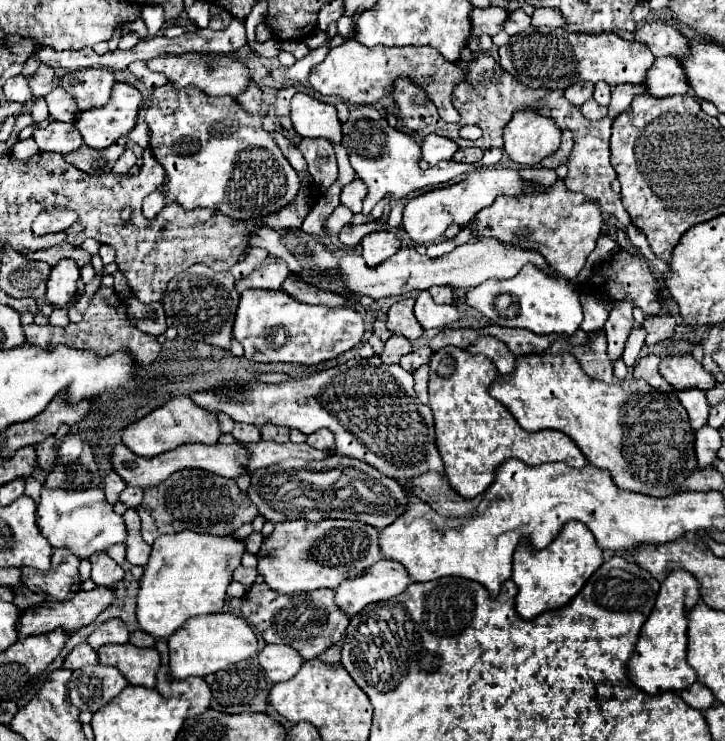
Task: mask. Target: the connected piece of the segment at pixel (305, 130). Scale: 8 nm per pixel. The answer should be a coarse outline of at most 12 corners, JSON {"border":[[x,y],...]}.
{"border":[[297,92],[291,122],[303,138],[341,144],[331,104]]}

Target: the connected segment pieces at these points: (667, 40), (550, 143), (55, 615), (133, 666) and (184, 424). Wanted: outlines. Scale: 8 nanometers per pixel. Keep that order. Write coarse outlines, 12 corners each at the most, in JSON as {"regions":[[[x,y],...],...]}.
{"regions":[[[647,22],[635,40],[659,56],[689,56],[687,38],[667,22]],[[517,110],[503,150],[533,168],[559,150],[553,118]],[[111,588],[27,608],[19,636],[73,634],[113,604]],[[105,644],[99,662],[129,684],[155,688],[159,652]],[[179,396],[127,426],[123,444],[153,458],[215,444],[217,416]]]}

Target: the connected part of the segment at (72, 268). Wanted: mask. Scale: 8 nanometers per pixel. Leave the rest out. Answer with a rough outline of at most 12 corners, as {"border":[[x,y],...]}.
{"border":[[63,258],[51,266],[45,294],[55,308],[77,292],[79,266]]}

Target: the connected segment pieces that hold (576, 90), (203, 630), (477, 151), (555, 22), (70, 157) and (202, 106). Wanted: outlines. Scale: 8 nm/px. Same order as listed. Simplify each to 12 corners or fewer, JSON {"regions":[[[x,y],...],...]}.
{"regions":[[[577,82],[565,98],[577,106],[593,98],[593,82]],[[233,614],[197,616],[169,636],[177,680],[207,676],[259,652]],[[481,148],[457,150],[453,160],[475,164],[481,162]],[[538,8],[532,26],[557,28],[565,23],[552,8]],[[125,142],[105,150],[81,146],[65,160],[87,174],[111,172]],[[187,86],[153,92],[145,122],[177,202],[253,220],[299,174],[261,118]]]}

